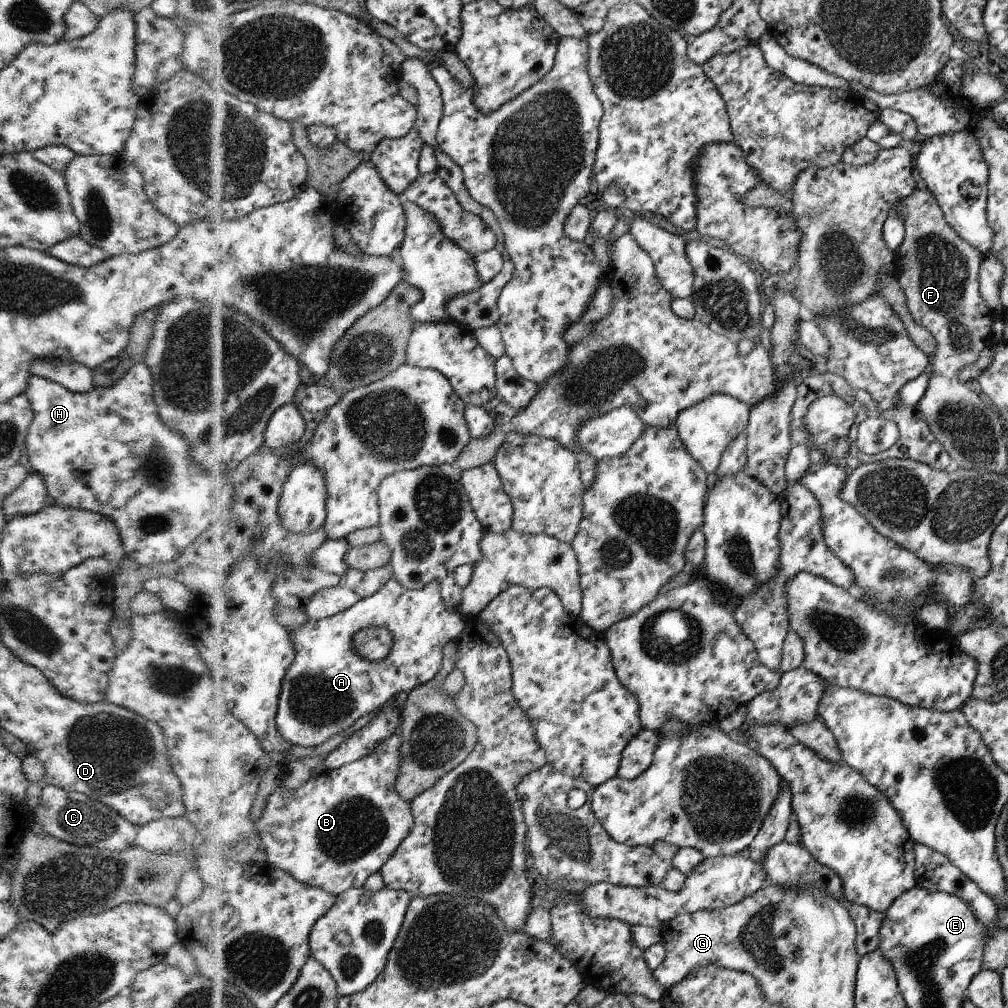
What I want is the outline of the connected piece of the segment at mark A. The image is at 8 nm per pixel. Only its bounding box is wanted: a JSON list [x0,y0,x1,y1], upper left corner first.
[279,576,466,746]

